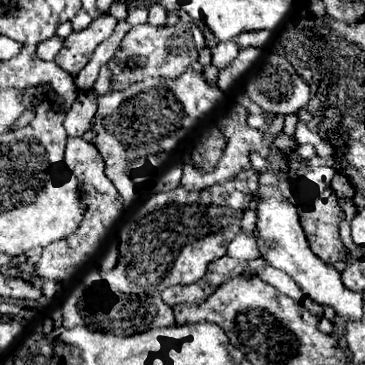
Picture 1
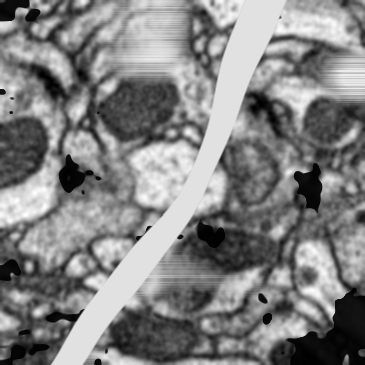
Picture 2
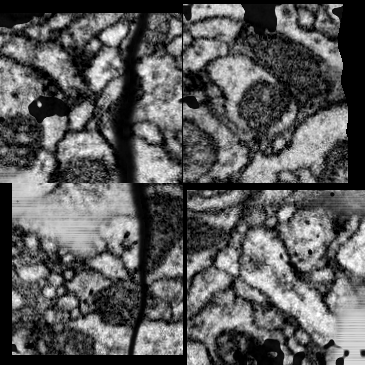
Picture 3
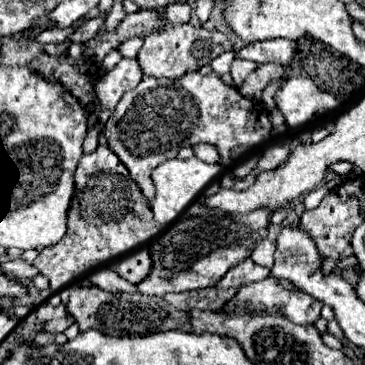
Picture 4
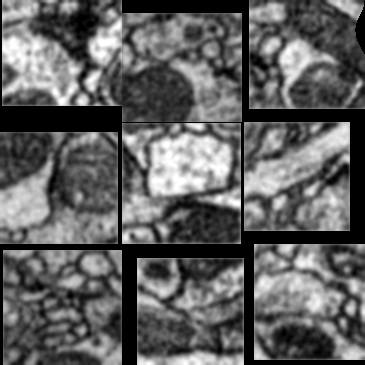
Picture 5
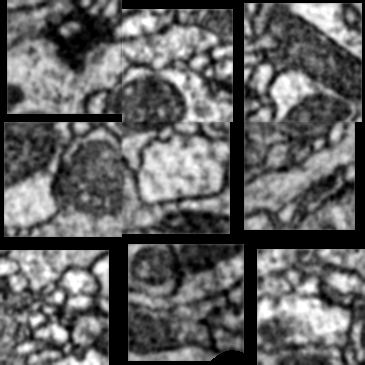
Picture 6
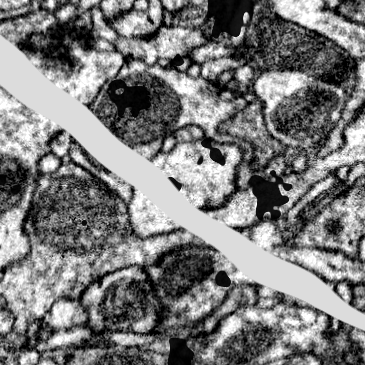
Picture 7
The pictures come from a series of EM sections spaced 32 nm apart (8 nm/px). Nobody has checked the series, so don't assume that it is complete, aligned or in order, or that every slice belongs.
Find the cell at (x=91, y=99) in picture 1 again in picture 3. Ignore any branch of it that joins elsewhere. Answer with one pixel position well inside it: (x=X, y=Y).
(x=81, y=114)

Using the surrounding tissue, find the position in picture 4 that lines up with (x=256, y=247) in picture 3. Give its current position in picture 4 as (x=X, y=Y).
(x=288, y=238)

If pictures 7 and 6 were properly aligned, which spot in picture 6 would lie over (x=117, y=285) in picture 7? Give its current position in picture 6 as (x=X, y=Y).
(x=145, y=251)

